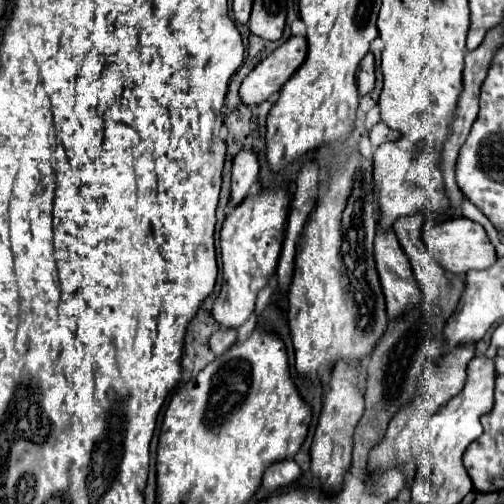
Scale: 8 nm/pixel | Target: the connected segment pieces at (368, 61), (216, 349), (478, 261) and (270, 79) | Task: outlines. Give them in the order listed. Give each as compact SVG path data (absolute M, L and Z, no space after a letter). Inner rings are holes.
M369 52L361 64L359 64L359 74L357 74L357 88L359 88L359 94L365 96L373 90L375 86L375 62L373 62L373 54Z
M217 330L211 340L209 340L209 348L215 356L225 354L225 350L229 350L233 344L237 342L237 330Z
M451 218L435 224L427 222L423 226L423 242L433 260L451 274L465 274L467 270L483 270L493 266L493 262L497 262L495 246L487 238L485 228L469 218Z
M291 36L275 52L271 52L263 62L259 62L243 80L239 88L239 98L243 104L253 106L269 100L281 90L281 86L291 78L291 74L303 64L307 56L307 42L303 36Z

